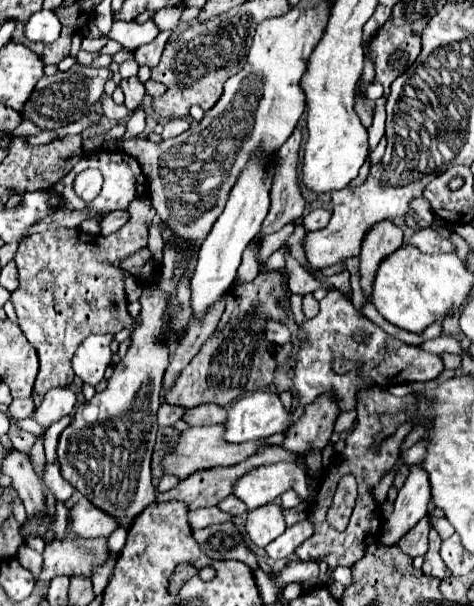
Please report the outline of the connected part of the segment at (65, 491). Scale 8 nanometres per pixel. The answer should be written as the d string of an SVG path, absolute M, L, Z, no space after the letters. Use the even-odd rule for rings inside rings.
M47 464L47 468L45 468L45 482L53 490L53 494L57 496L59 502L67 502L73 496L73 492L75 492L75 486L71 486L59 474L59 466L55 466L55 464Z

